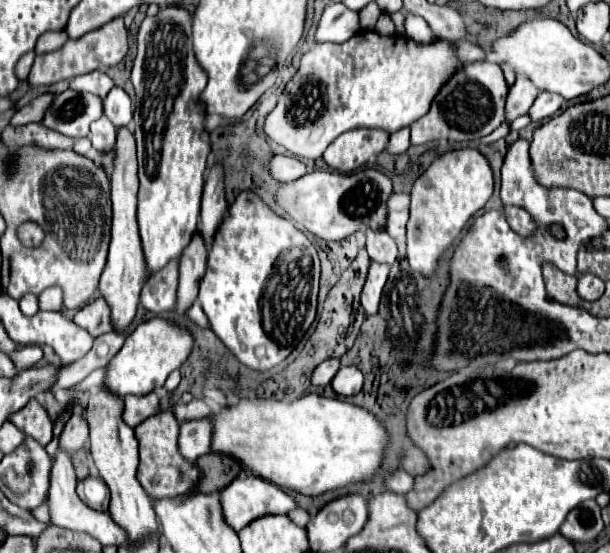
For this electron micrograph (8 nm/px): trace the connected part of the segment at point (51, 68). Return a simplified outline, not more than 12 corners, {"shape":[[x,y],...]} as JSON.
{"shape":[[117,17],[37,55],[31,85],[117,65],[127,29]]}

